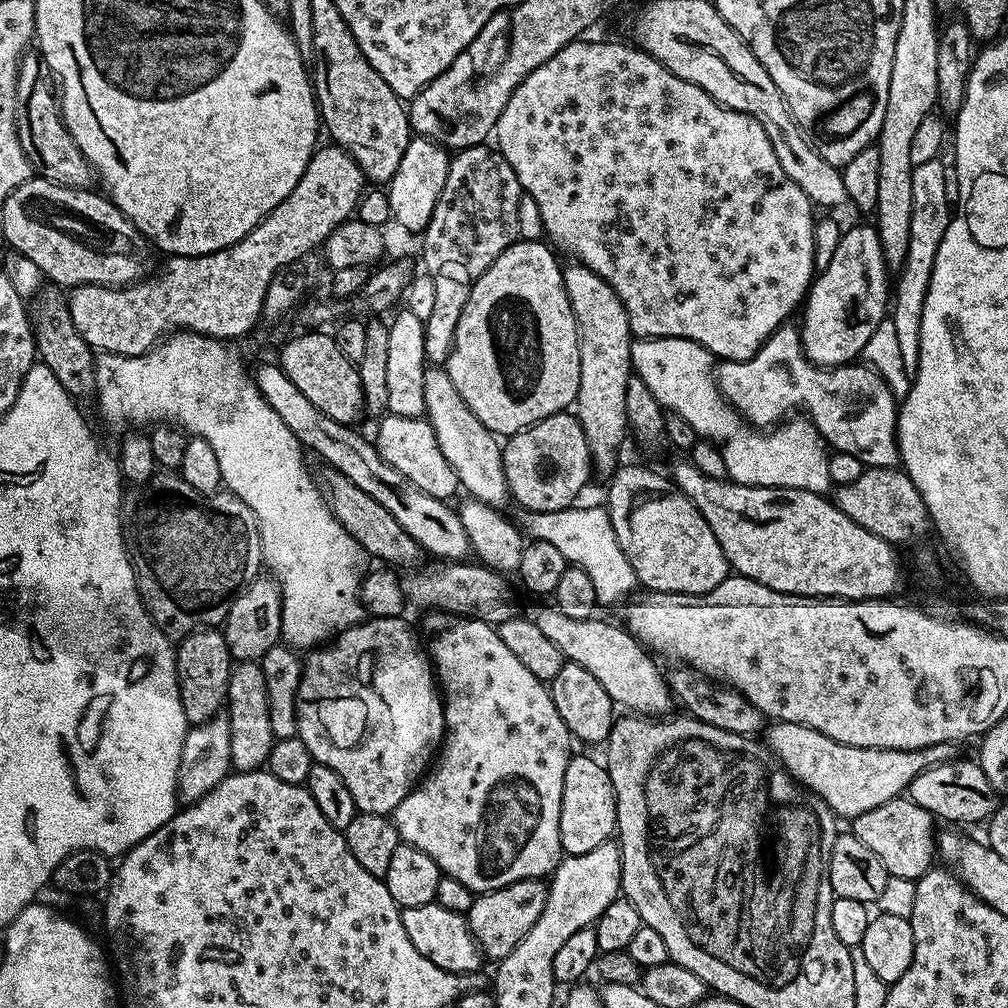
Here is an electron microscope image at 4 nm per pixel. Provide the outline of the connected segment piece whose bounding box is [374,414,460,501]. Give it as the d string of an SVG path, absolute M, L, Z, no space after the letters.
M384 414L379 420L374 443L380 457L390 462L390 466L394 466L402 478L414 482L418 490L426 490L430 498L451 501L452 495L460 488L460 480L454 474L454 466L446 462L446 454L442 454L442 446L438 446L438 438L427 419Z

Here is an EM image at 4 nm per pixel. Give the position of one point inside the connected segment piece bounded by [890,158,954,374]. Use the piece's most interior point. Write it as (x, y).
(930, 183)

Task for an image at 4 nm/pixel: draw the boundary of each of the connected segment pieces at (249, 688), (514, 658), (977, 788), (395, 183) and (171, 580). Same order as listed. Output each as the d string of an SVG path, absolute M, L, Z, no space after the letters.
M241 660L233 663L228 679L226 714L230 718L230 758L233 769L237 772L263 769L277 738L270 726L270 698L266 694L266 674L262 674L257 661Z
M428 610L423 613L424 621L418 624L418 632L422 643L434 665L434 675L438 681L439 691L444 701L444 739L438 748L440 765L433 767L412 789L402 802L390 814L390 819L398 830L401 841L413 844L422 854L430 854L434 862L438 862L441 873L450 878L458 878L464 886L474 894L493 892L502 886L510 886L519 880L538 880L555 872L562 859L560 847L560 807L562 806L562 778L566 778L566 766L574 755L574 737L568 731L566 722L558 714L552 701L549 685L540 680L522 662L518 662L518 654L510 651L506 642L502 642L499 631L485 620L472 620L469 616L456 616L452 612Z
M963 758L950 760L946 764L939 764L918 774L918 778L910 782L906 796L918 806L922 806L922 810L926 810L937 821L949 820L952 823L949 825L952 826L976 824L979 820L987 822L992 819L1002 803L994 786L990 786L986 774L982 774L979 763L975 759Z
M413 135L411 142L406 146L406 154L402 154L398 170L386 185L394 224L408 232L423 233L424 227L434 214L434 206L438 206L442 186L446 186L449 159L449 149L443 148L441 144L435 144L425 136Z
M172 470L157 471L146 486L136 486L128 491L123 493L120 505L120 529L124 532L124 547L128 550L128 559L131 560L132 569L136 572L136 588L140 591L140 601L143 602L144 609L151 614L153 622L169 638L183 638L191 632L197 632L200 628L223 625L225 618L228 617L230 606L234 606L234 598L238 598L238 594L242 594L242 590L246 590L246 586L250 586L250 582L257 579L262 572L260 527L250 506L246 506L246 502L242 502L234 493L227 490L212 492L208 496L202 494Z

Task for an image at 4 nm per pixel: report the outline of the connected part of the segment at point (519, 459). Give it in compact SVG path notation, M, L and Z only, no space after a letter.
M568 410L507 437L502 444L502 466L509 495L525 512L553 512L573 507L588 484L588 475L594 472L586 434L578 418Z

